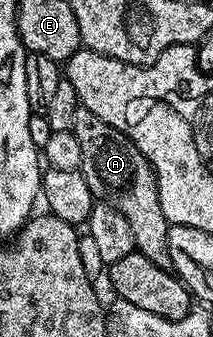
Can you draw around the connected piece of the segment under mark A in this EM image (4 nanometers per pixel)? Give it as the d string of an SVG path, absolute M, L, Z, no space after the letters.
M77 109L72 131L83 148L80 172L87 180L87 188L91 188L94 199L108 202L123 212L123 216L127 216L127 224L131 224L131 236L135 236L136 253L147 256L147 260L156 266L168 267L167 232L170 225L163 216L163 208L159 208L157 173L153 165L141 155L139 148L135 148L126 134L111 128L89 110Z

